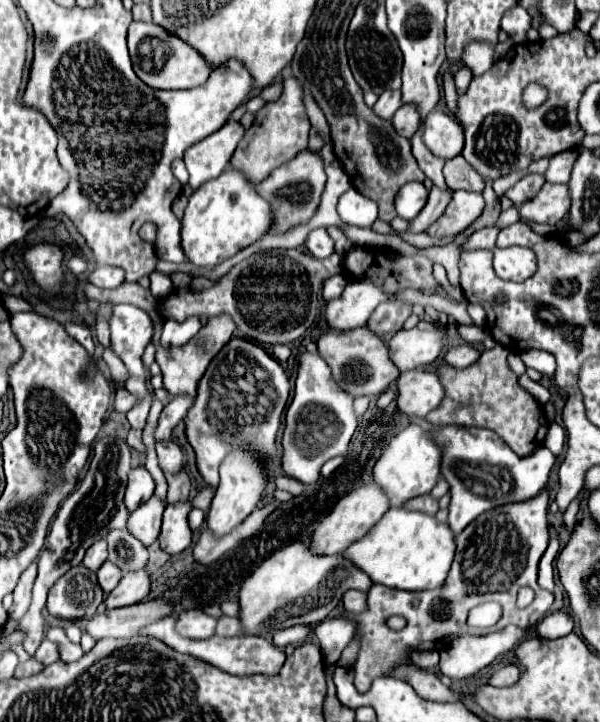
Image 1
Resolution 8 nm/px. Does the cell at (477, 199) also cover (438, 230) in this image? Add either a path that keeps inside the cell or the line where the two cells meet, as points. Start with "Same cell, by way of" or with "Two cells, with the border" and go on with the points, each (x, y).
Same cell, by way of (462, 221)

